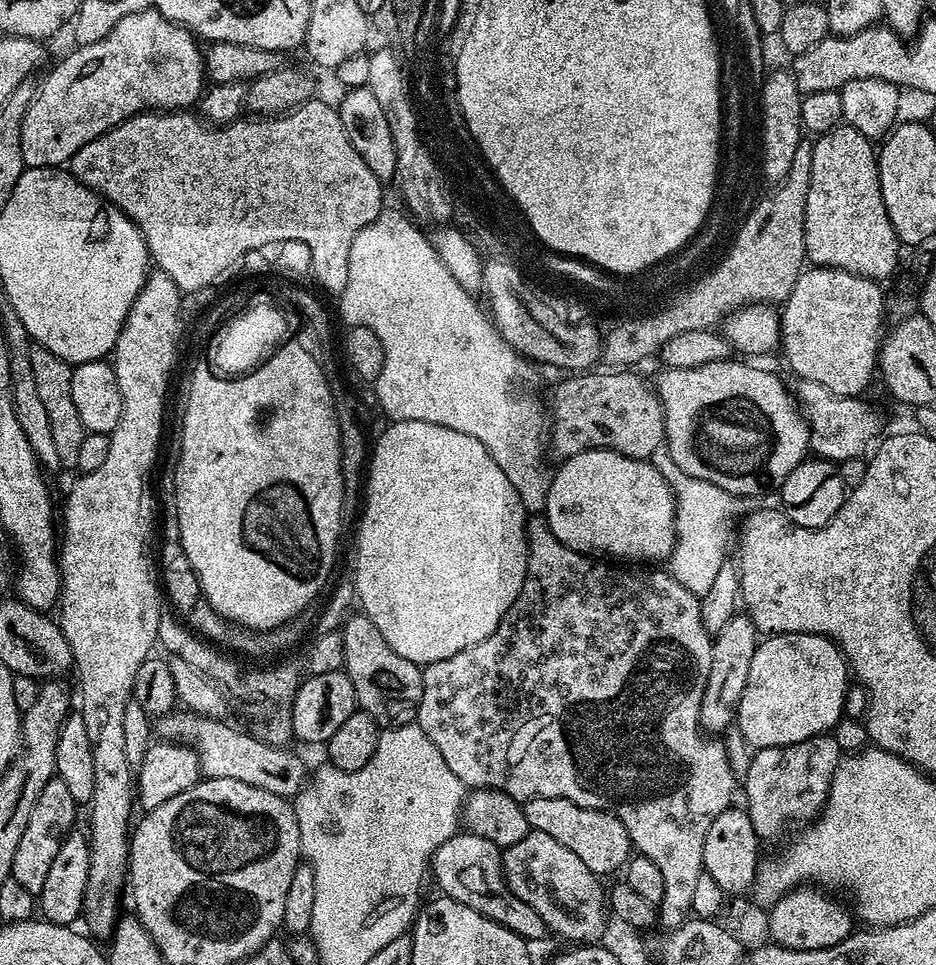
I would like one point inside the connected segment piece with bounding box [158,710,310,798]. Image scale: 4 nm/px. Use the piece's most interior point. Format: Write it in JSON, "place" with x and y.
{"place":[224,752]}

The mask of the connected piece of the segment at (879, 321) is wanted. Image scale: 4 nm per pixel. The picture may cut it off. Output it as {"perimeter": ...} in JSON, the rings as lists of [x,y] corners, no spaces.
{"perimeter":[[[815,266],[805,267],[800,273],[798,282],[794,282],[794,290],[790,290],[787,300],[783,301],[782,311],[780,312],[780,348],[784,356],[788,359],[788,364],[797,373],[795,374],[801,380],[809,380],[810,382],[818,382],[822,386],[826,386],[826,390],[830,390],[839,396],[855,396],[863,397],[864,391],[868,388],[868,383],[875,377],[878,372],[878,357],[880,355],[880,346],[882,343],[882,331],[880,327],[884,324],[884,308],[886,312],[886,296],[884,300],[884,292],[877,281],[859,276],[858,274],[850,274],[846,270],[838,270],[837,268],[817,268]]]}

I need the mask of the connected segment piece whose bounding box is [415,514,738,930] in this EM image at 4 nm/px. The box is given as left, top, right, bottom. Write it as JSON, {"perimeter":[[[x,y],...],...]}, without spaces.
{"perimeter":[[[536,514],[527,521],[528,530],[528,573],[522,582],[522,590],[518,594],[518,598],[514,598],[514,602],[510,606],[510,610],[506,610],[506,614],[502,618],[502,622],[498,622],[498,626],[494,630],[494,634],[490,634],[490,638],[486,638],[482,642],[478,642],[474,646],[470,646],[466,650],[462,650],[458,654],[454,654],[450,658],[442,658],[433,664],[423,665],[422,671],[422,702],[416,711],[415,723],[419,724],[421,730],[426,734],[426,738],[430,738],[430,742],[434,742],[434,746],[438,746],[438,754],[442,754],[446,766],[450,766],[450,770],[454,770],[454,774],[458,774],[458,778],[469,789],[477,788],[493,788],[499,792],[510,794],[515,800],[525,801],[535,796],[542,798],[566,798],[570,802],[574,802],[578,806],[586,806],[587,808],[597,808],[603,812],[614,814],[618,818],[618,822],[622,822],[622,826],[626,826],[628,836],[632,840],[633,849],[639,855],[650,858],[650,862],[654,862],[654,866],[658,866],[658,871],[662,873],[662,902],[658,905],[658,924],[661,929],[671,930],[678,925],[683,924],[689,919],[692,912],[691,903],[693,901],[694,885],[697,883],[698,876],[704,872],[704,859],[702,858],[702,846],[706,846],[706,833],[710,830],[710,822],[714,822],[714,818],[718,818],[718,814],[722,814],[722,810],[733,807],[734,800],[732,795],[738,792],[738,776],[732,773],[732,764],[728,761],[728,748],[723,744],[722,739],[713,738],[711,735],[705,734],[700,725],[699,707],[702,706],[703,691],[706,690],[707,675],[710,672],[711,648],[713,637],[704,628],[702,622],[702,614],[700,613],[700,597],[696,596],[690,590],[686,590],[686,586],[682,586],[682,582],[678,582],[672,573],[667,570],[661,572],[648,572],[652,570],[633,570],[628,566],[613,566],[611,563],[605,562],[600,558],[593,558],[591,555],[575,552],[570,550],[562,542],[558,542],[558,538],[554,538],[554,534],[550,530],[548,521],[543,515]]]}

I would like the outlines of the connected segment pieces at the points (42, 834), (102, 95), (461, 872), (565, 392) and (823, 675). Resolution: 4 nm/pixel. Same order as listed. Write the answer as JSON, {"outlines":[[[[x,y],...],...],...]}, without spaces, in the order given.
{"outlines":[[[[58,778],[50,779],[42,786],[42,794],[38,794],[38,802],[34,802],[34,810],[30,810],[30,822],[26,822],[26,830],[22,830],[22,838],[18,841],[18,850],[14,850],[14,866],[10,877],[20,883],[25,890],[38,894],[50,871],[58,850],[62,850],[62,842],[73,831],[78,805],[70,798],[70,790],[66,782]]],[[[155,10],[130,14],[122,18],[122,22],[106,34],[106,38],[73,49],[65,60],[57,62],[56,69],[45,78],[44,84],[42,80],[34,102],[30,102],[30,110],[26,110],[26,118],[22,122],[25,168],[67,165],[72,155],[86,146],[86,142],[106,134],[131,116],[139,116],[149,110],[187,109],[199,101],[206,87],[204,54],[197,37]]],[[[467,830],[457,831],[432,855],[430,876],[436,879],[439,891],[470,910],[478,910],[486,918],[514,930],[523,940],[535,942],[549,935],[548,927],[538,918],[538,910],[526,906],[518,894],[510,890],[504,877],[504,857],[502,848],[496,840],[479,836]]],[[[588,370],[583,374],[568,374],[564,381],[552,392],[550,400],[550,448],[560,458],[567,458],[585,452],[587,448],[609,448],[635,460],[648,460],[661,451],[664,438],[664,407],[655,387],[648,384],[632,370],[608,370],[596,372]]],[[[805,632],[765,635],[757,643],[751,659],[750,674],[746,676],[746,686],[736,710],[735,727],[740,727],[745,742],[752,744],[753,749],[790,746],[794,742],[806,742],[806,738],[831,733],[844,716],[844,699],[849,683],[848,660],[829,636]]]]}

